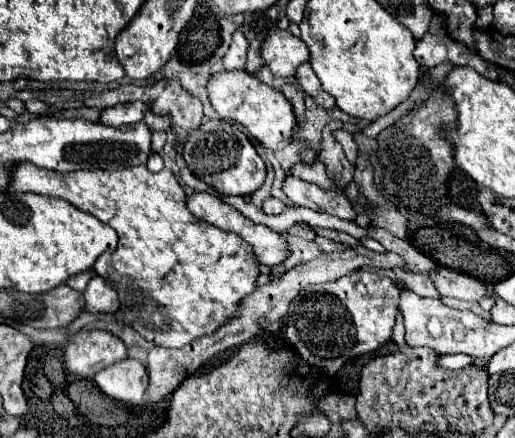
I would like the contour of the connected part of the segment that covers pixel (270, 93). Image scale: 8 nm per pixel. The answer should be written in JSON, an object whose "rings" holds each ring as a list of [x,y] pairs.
{"rings":[[[242,69],[220,71],[212,75],[212,79],[208,81],[208,97],[212,107],[224,121],[240,123],[256,141],[272,151],[280,151],[296,129],[296,117],[290,101],[280,91],[268,87],[266,83],[258,81]]]}

